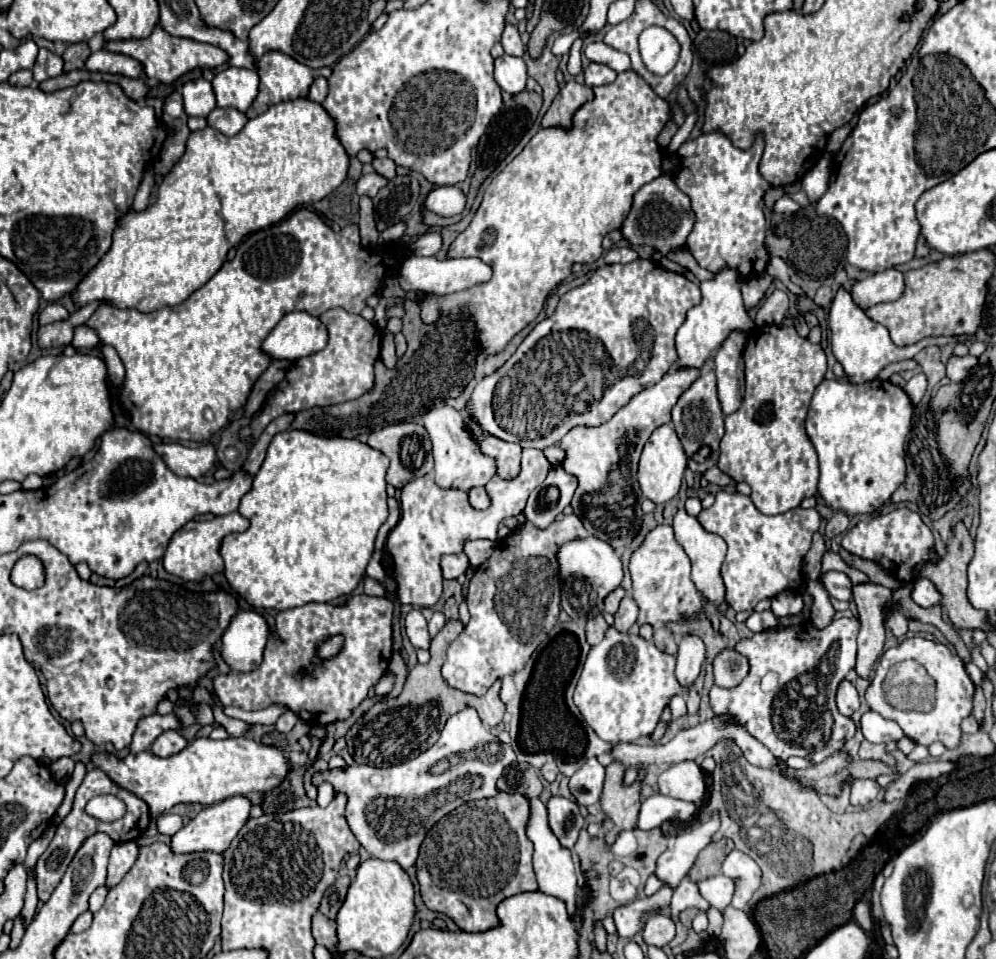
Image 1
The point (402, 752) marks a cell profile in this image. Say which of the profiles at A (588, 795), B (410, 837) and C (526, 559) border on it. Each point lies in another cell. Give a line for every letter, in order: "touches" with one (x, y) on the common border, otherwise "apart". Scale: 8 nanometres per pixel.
A: apart
B: touches (434, 743)
C: touches (456, 689)

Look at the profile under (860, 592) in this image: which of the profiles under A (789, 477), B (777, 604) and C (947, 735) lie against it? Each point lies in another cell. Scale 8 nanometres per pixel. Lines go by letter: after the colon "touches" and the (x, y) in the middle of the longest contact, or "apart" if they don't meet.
A: apart
B: apart
C: touches (875, 664)

